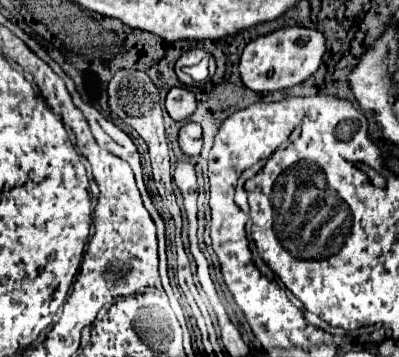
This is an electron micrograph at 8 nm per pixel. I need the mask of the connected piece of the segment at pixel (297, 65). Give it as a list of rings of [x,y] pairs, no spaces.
[[[282,27],[270,35],[252,39],[244,47],[244,53],[240,57],[240,77],[248,89],[258,93],[294,87],[318,71],[324,53],[326,53],[326,37],[322,37],[318,29]]]

